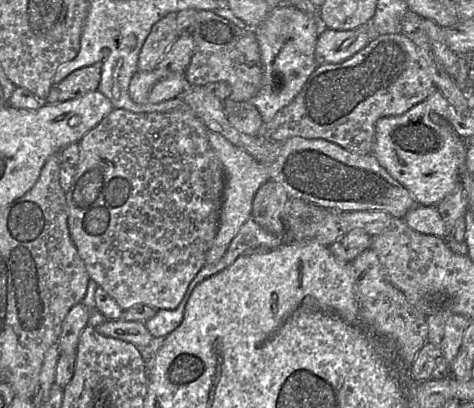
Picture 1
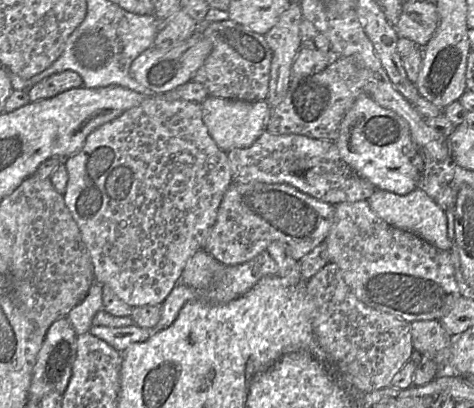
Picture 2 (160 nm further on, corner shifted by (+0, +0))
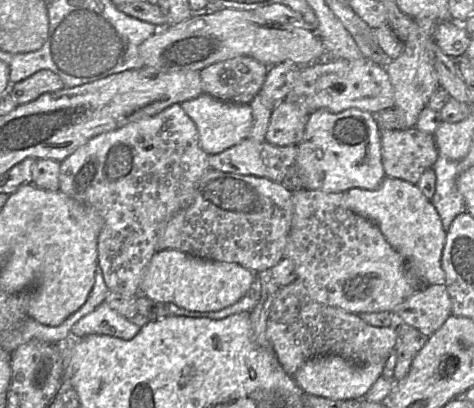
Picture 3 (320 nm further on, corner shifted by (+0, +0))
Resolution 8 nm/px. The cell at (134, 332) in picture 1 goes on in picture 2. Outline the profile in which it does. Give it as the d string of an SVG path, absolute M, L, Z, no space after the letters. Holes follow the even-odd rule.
M137 325L125 327L91 326L89 331L93 336L104 340L120 353L132 343L144 342L150 335L151 330Z

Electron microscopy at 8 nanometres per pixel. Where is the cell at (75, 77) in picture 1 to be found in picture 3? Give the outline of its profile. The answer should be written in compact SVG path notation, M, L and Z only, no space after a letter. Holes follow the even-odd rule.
M40 70L30 77L10 85L8 92L17 105L26 104L44 93L65 88L61 78L51 70Z

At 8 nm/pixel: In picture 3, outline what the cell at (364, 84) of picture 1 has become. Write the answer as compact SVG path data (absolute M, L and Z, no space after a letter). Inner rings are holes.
M283 101L272 109L265 141L274 146L298 145L304 139L310 112L298 105Z

